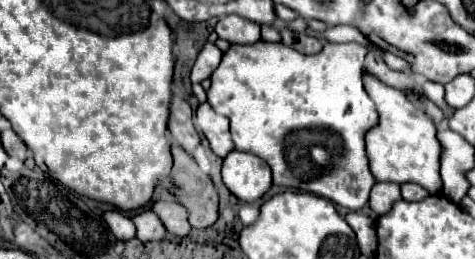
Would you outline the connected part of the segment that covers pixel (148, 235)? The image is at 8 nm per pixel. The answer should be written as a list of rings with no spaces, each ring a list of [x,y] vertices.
[[[143,209],[141,213],[131,217],[135,227],[137,227],[137,239],[141,241],[157,241],[165,237],[165,227],[159,221],[159,217],[151,209]]]

